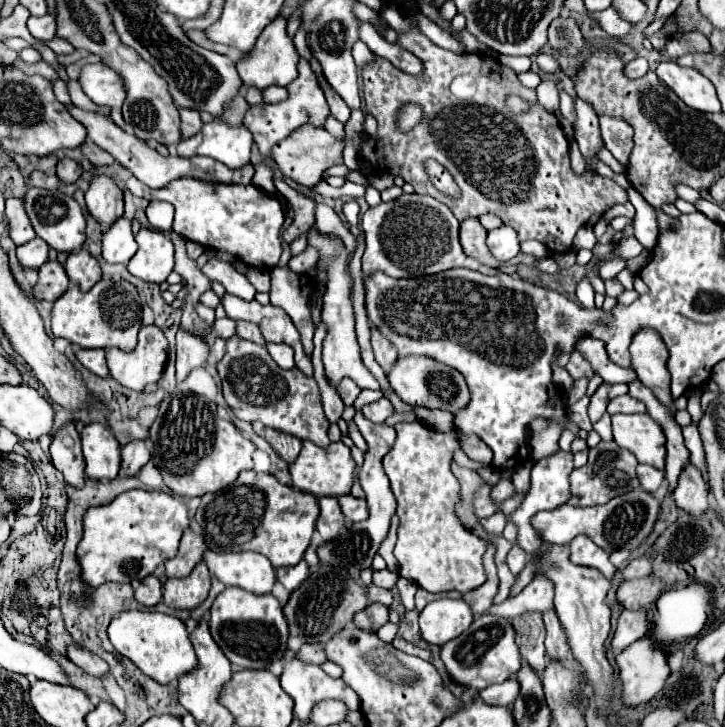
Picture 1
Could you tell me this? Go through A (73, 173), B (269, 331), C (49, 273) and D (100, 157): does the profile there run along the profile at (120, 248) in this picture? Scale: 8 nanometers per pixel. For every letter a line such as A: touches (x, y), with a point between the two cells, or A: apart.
A: apart
B: apart
C: apart
D: apart

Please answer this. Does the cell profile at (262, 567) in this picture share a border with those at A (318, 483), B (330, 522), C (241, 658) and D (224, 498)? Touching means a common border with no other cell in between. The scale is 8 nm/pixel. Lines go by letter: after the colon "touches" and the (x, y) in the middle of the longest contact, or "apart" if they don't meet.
A: apart
B: apart
C: touches (247, 590)
D: touches (244, 551)

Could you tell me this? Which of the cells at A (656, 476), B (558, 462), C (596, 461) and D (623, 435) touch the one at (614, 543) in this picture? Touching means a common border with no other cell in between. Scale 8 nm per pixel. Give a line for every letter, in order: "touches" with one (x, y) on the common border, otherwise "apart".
A: touches (646, 491)
B: touches (540, 511)
C: touches (602, 503)
D: apart

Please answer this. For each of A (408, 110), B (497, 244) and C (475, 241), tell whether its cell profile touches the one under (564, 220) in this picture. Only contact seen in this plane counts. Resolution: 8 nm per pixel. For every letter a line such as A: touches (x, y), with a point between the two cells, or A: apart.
A: touches (399, 110)
B: touches (514, 230)
C: touches (469, 217)

